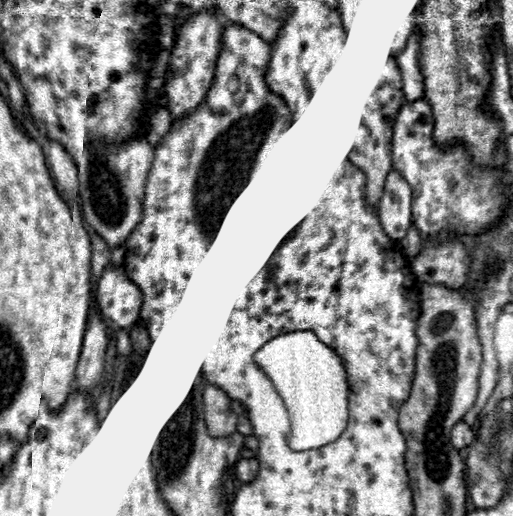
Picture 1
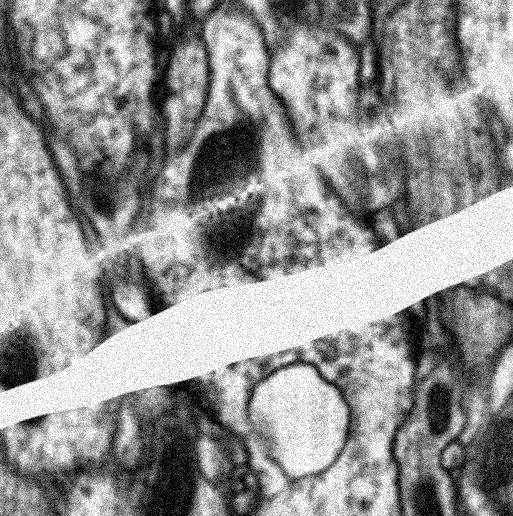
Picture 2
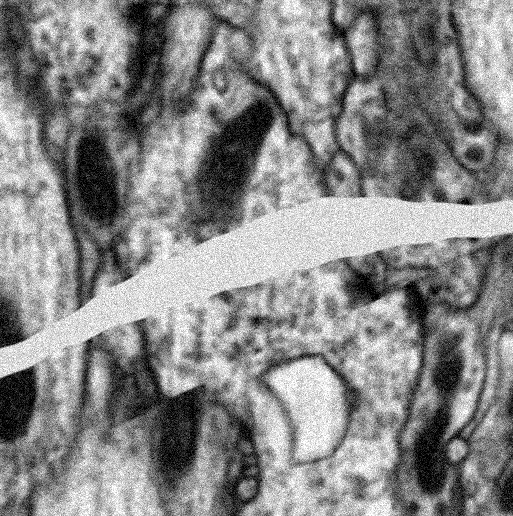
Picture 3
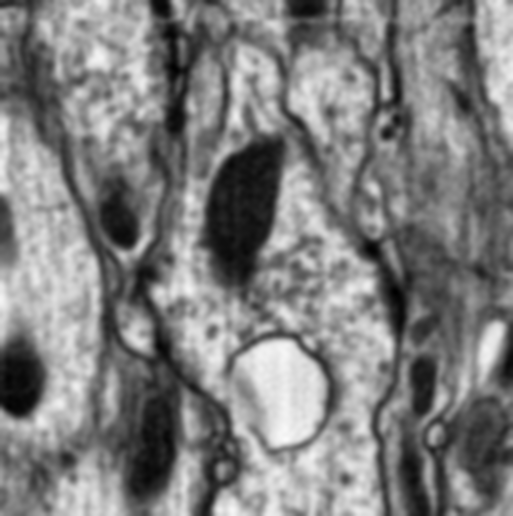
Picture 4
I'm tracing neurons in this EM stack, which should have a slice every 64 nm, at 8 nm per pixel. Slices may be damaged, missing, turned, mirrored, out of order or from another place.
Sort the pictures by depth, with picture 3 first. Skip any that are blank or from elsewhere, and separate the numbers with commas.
3, 1, 4, 2

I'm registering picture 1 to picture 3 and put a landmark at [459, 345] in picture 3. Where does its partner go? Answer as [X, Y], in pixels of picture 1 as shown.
[455, 326]

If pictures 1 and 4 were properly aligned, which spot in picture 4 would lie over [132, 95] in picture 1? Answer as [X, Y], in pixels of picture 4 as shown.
[151, 118]

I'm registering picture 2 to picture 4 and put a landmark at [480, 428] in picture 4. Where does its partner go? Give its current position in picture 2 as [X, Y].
[496, 449]

